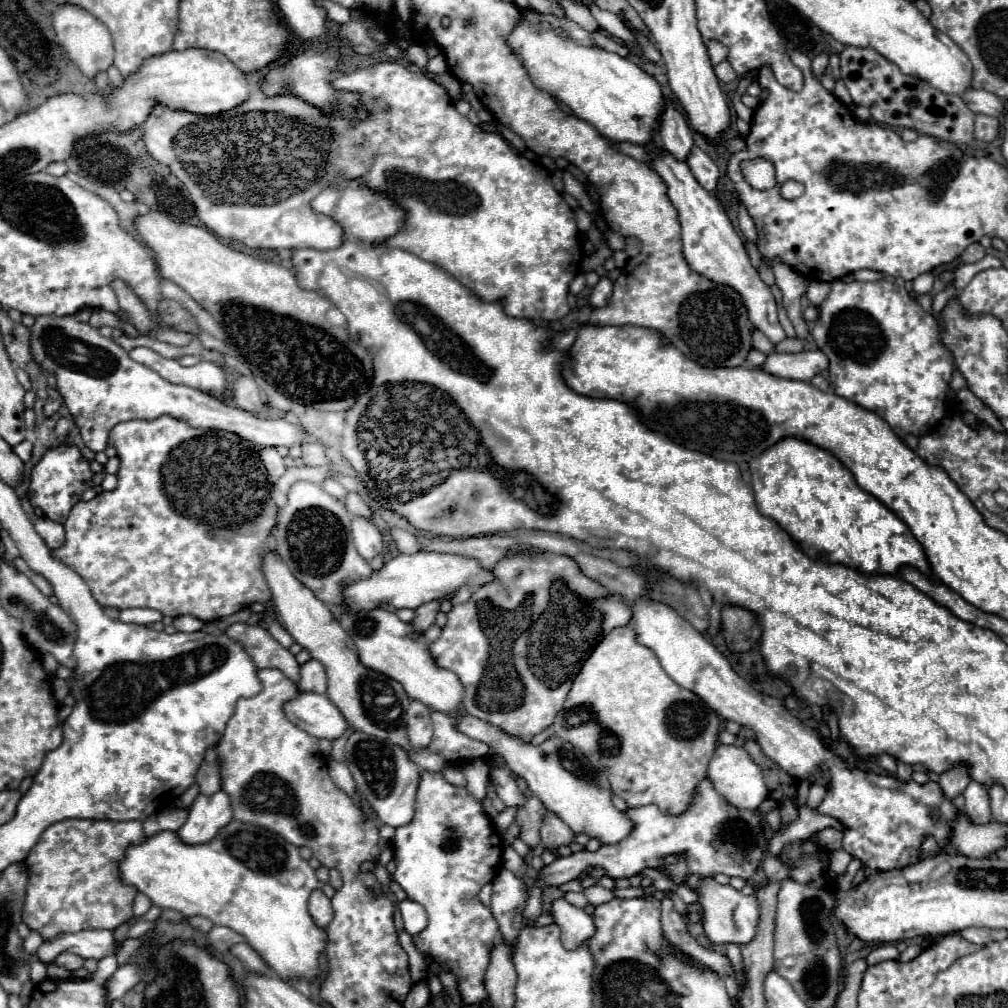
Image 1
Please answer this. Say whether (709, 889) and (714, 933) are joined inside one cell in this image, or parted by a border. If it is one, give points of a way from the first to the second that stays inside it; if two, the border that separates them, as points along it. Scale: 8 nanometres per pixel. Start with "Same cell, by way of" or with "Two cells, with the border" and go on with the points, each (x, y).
Same cell, by way of (713, 911)

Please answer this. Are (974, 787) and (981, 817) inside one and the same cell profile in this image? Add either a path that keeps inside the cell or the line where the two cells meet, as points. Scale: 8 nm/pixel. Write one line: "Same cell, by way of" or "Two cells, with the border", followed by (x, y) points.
Same cell, by way of (981, 800)

